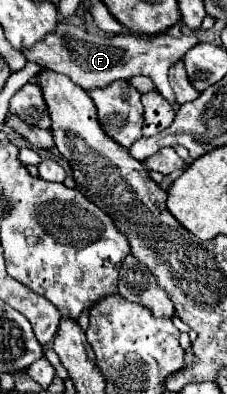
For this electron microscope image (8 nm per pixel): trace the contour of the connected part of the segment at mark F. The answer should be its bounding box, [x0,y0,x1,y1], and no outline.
[25,21,199,107]

